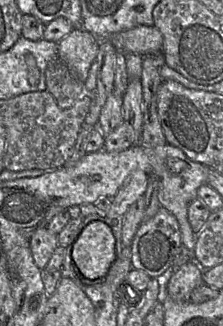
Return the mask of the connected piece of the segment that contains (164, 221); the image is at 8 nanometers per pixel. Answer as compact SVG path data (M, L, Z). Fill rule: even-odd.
M162 206L153 217L140 224L131 245L132 266L144 271L151 278L157 278L172 267L182 244L177 218Z

